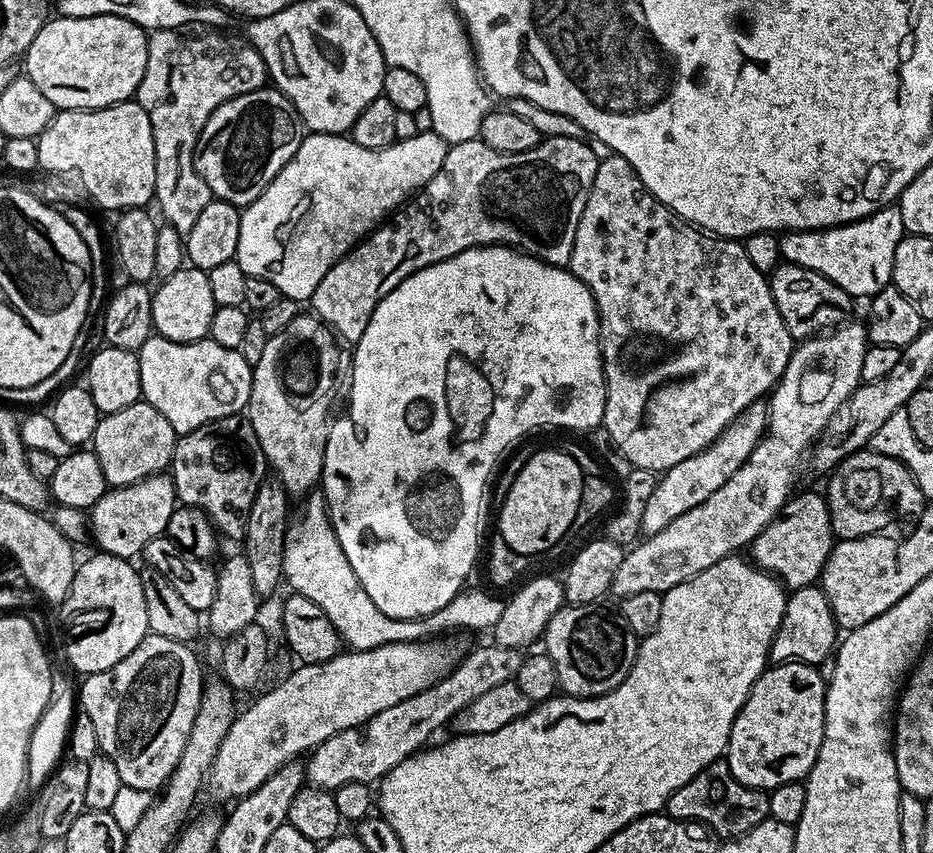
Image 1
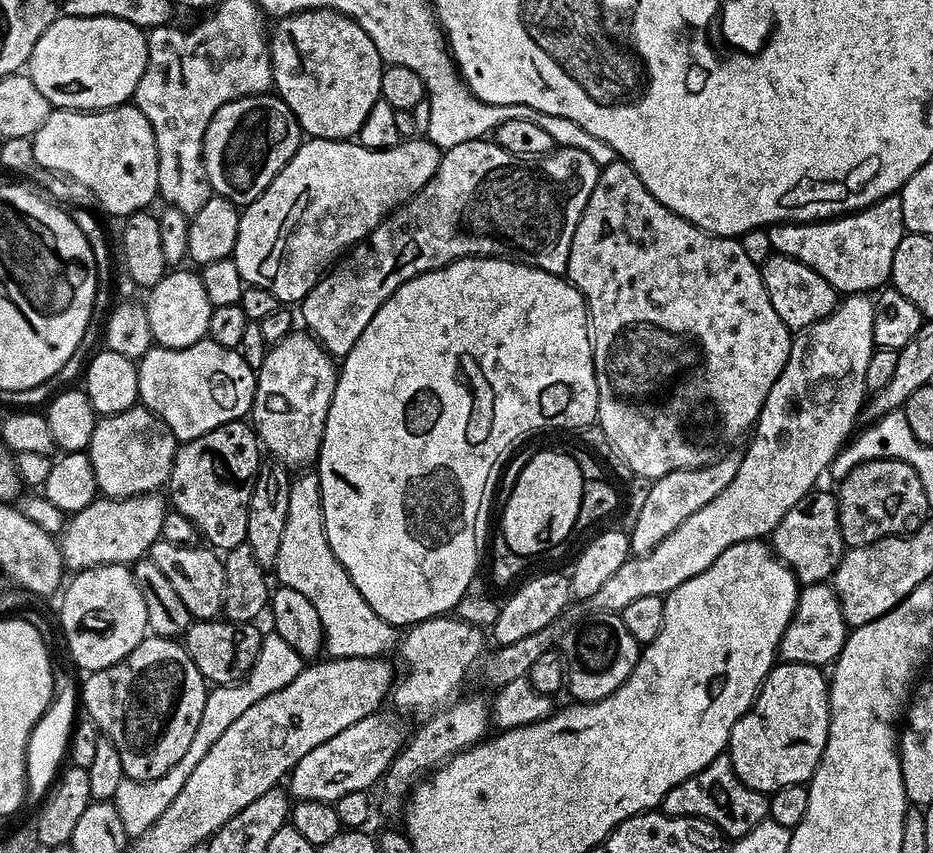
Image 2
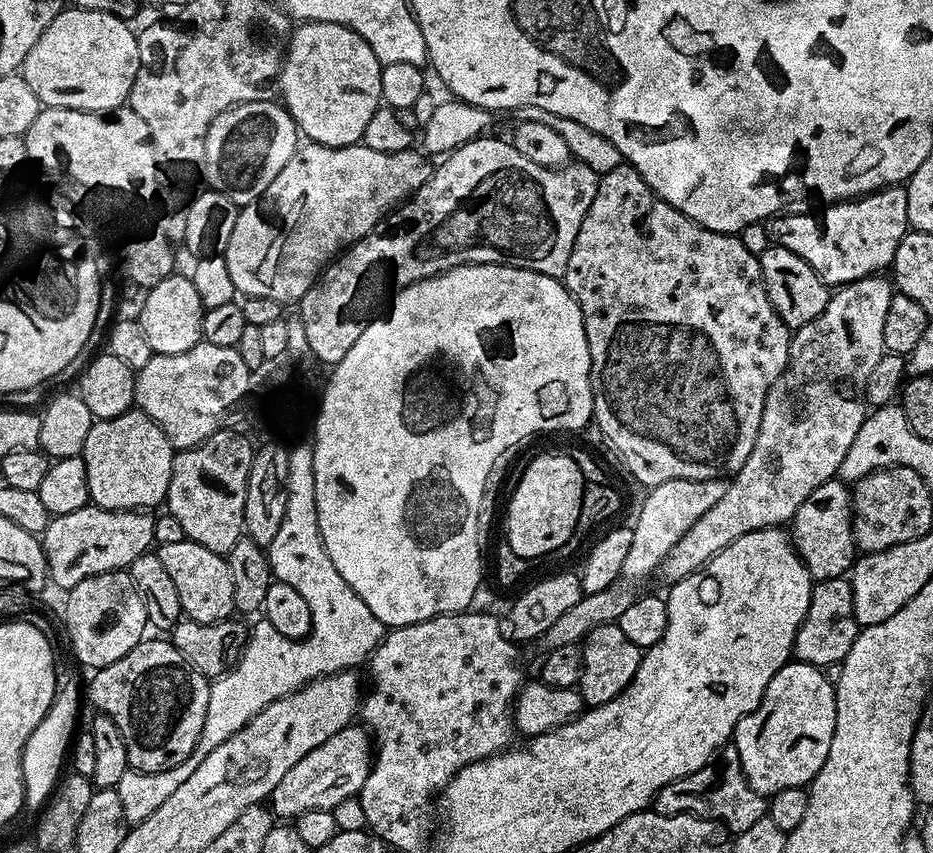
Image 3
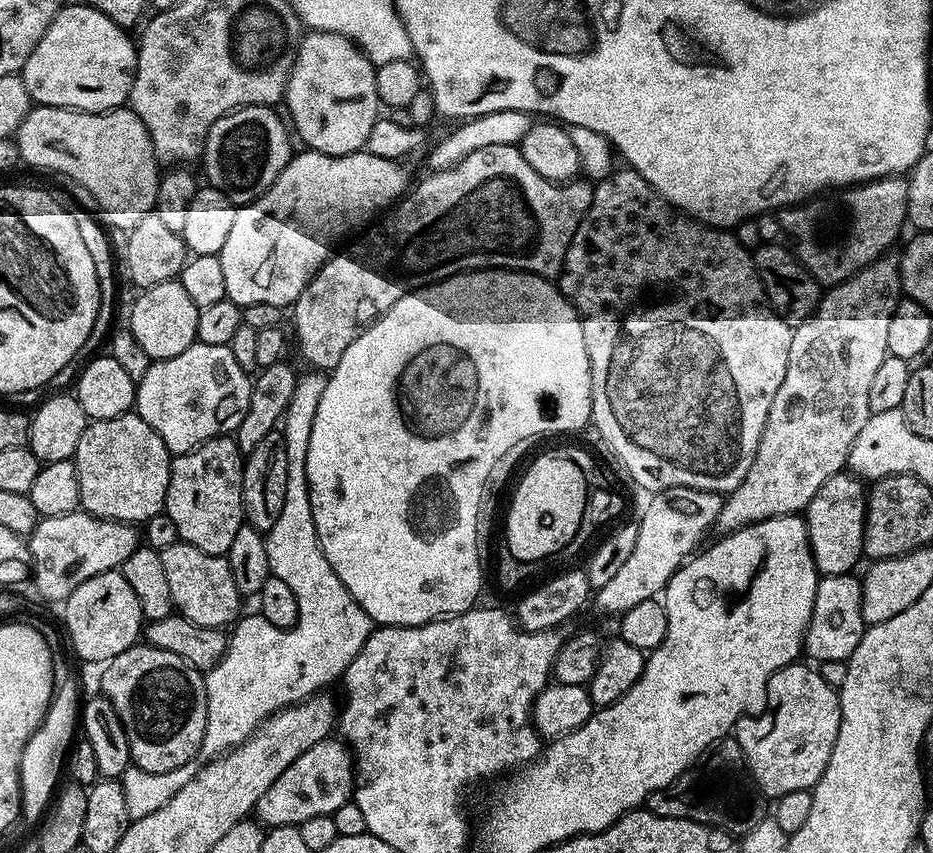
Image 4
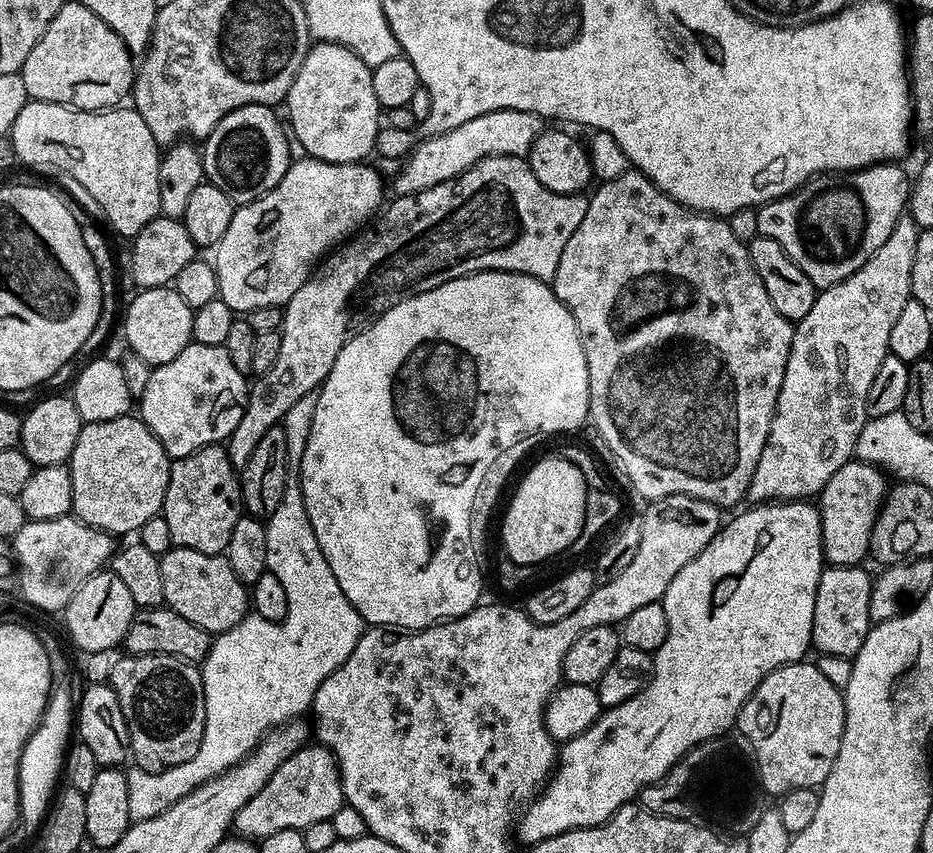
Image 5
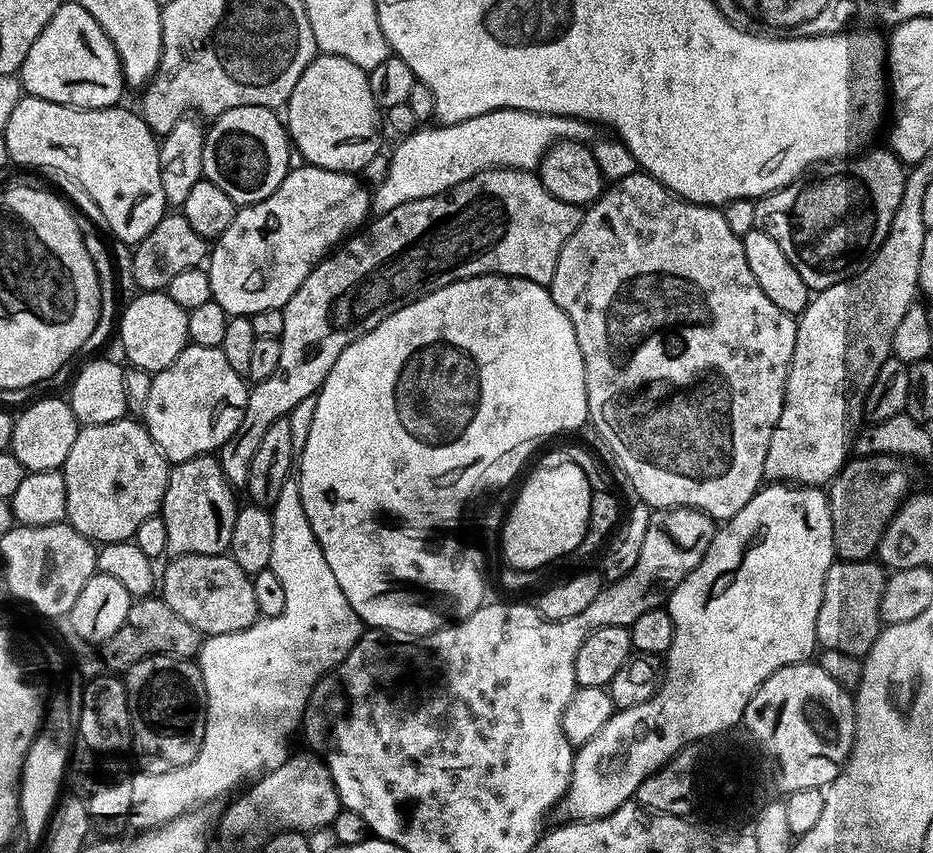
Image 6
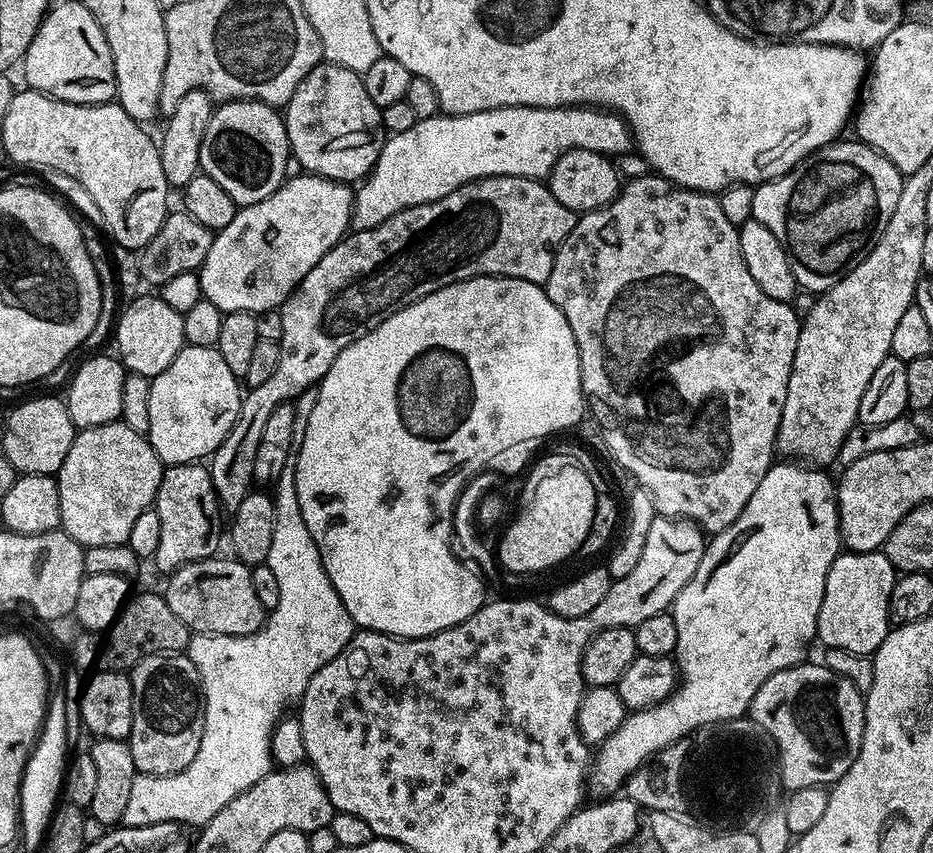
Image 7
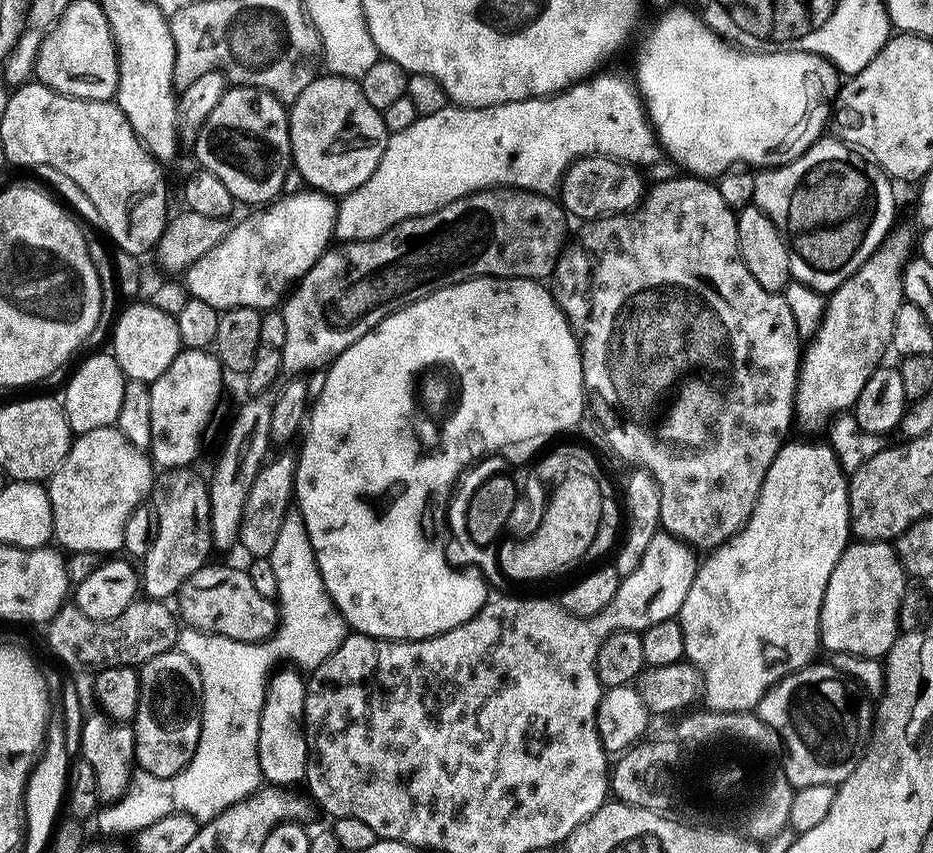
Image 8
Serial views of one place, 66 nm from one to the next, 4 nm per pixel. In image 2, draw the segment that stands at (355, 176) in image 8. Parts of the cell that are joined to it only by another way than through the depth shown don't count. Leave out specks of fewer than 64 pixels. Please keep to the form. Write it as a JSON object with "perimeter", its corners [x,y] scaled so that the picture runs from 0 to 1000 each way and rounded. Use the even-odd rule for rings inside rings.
{"perimeter":[[[331,9],[303,20],[289,38],[292,97],[301,117],[311,124],[327,161],[341,164],[372,164],[385,156],[392,136],[407,116],[413,74],[408,70],[397,40],[382,23],[368,19],[359,9]]]}

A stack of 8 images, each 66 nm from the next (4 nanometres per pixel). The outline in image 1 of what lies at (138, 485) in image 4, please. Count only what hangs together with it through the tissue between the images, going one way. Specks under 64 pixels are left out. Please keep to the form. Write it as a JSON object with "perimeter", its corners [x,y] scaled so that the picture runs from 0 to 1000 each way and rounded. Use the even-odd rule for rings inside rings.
{"perimeter":[[[151,467],[135,476],[135,481],[110,484],[99,510],[96,525],[109,545],[109,556],[114,556],[116,569],[134,572],[158,558],[173,557],[184,543],[190,515],[186,499],[182,499],[176,487],[169,485],[165,476]]]}

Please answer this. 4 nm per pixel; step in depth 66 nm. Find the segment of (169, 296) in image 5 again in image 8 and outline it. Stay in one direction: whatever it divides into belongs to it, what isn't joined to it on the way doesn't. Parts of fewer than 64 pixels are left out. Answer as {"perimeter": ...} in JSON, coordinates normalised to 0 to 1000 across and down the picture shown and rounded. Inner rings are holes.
{"perimeter":[[[150,354],[138,355],[141,358],[134,366],[132,362],[123,372],[124,386],[120,389],[118,416],[124,421],[136,444],[162,451],[163,447],[168,445],[175,438],[178,429],[182,429],[182,424],[186,424],[189,416],[195,411],[195,404],[189,372],[174,368],[174,363],[169,363],[161,354],[146,355]]]}

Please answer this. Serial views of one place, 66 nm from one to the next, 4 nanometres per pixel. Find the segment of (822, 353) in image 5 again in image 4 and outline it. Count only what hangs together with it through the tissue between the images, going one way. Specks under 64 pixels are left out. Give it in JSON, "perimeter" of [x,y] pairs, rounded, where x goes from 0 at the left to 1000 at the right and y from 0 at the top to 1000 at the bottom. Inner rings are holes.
{"perimeter":[[[940,304],[928,318],[909,326],[914,328],[898,334],[889,347],[886,343],[878,353],[878,366],[871,365],[862,373],[867,375],[852,381],[847,401],[847,424],[842,424],[842,443],[838,443],[830,471],[825,471],[825,485],[812,518],[812,532],[795,570],[782,578],[786,615],[796,617],[827,605],[861,601],[880,570],[908,545],[915,513],[931,501],[932,448],[937,448],[941,429],[945,429],[947,419],[953,416],[954,377],[962,355],[961,348],[956,348],[956,341],[962,338],[962,314],[957,306],[955,309],[947,304]]]}

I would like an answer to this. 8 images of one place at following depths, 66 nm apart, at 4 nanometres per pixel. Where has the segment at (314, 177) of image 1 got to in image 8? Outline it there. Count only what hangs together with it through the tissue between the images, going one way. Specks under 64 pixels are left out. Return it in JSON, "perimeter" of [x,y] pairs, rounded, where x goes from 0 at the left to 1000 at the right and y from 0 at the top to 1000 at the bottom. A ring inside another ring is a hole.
{"perimeter":[[[323,223],[301,229],[286,242],[271,247],[274,250],[264,254],[258,263],[250,261],[242,279],[234,284],[234,288],[229,288],[225,298],[217,298],[217,302],[212,302],[200,314],[199,336],[203,348],[225,354],[225,359],[237,363],[255,359],[268,359],[280,363],[295,362],[305,351],[310,339],[331,319],[337,307],[341,307],[341,302],[346,295],[352,294],[357,285],[361,243],[361,236],[348,225]]]}

